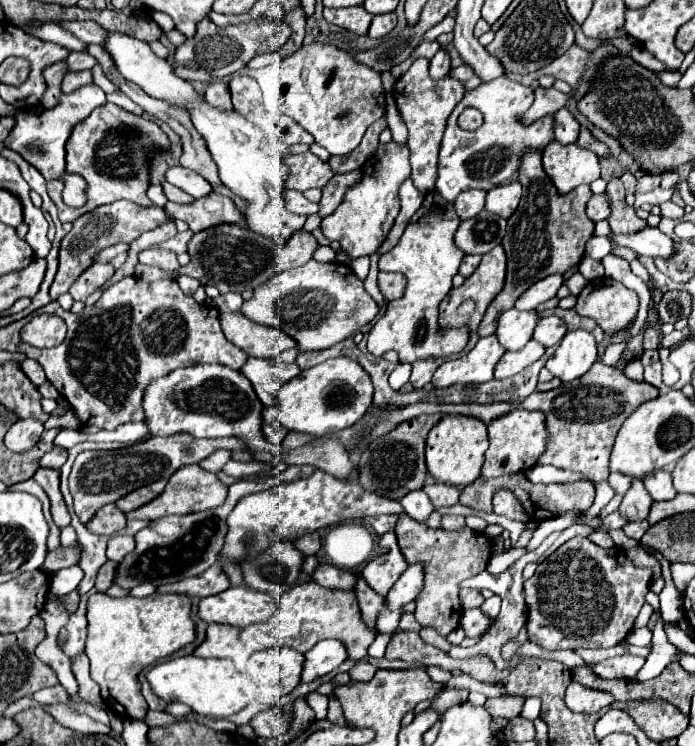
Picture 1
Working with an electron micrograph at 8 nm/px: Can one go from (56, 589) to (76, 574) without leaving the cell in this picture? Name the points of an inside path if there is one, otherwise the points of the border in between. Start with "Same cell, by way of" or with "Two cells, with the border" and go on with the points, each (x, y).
Same cell, by way of (67, 585)

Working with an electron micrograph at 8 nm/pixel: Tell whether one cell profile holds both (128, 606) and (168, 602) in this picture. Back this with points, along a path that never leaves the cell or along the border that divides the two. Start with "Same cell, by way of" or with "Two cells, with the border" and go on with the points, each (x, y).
Same cell, by way of (148, 606)

